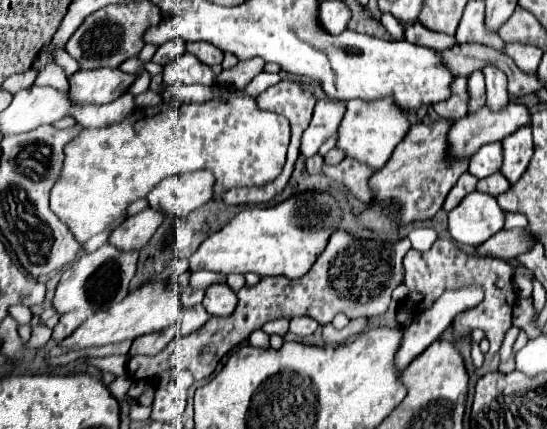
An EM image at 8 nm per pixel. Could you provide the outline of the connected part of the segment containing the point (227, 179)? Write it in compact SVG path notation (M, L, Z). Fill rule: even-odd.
M209 86L215 94L215 98L207 100L207 102L201 102L201 104L157 104L157 106L149 106L149 108L137 108L131 116L127 116L123 122L119 124L111 124L111 126L105 126L105 128L83 128L83 132L71 140L67 146L65 146L65 160L63 160L63 170L51 190L51 210L59 216L59 220L63 220L71 232L75 234L75 238L81 242L81 249L85 245L85 242L89 242L91 238L95 238L97 234L103 234L103 232L113 232L116 224L123 222L123 217L126 214L127 206L139 198L145 198L151 188L155 184L159 184L163 178L167 176L173 176L173 174L185 174L185 172L195 172L195 170L209 170L213 176L215 176L215 184L213 184L213 200L221 200L223 194L231 188L243 188L243 186L249 186L249 188L259 188L259 186L265 186L269 182L273 182L281 170L283 170L283 164L285 164L285 152L287 152L287 144L289 144L289 124L287 124L287 118L285 116L279 116L275 112L269 112L269 110L261 110L257 106L257 98L255 96L249 96L245 90L229 90L229 88L223 88L223 86Z

